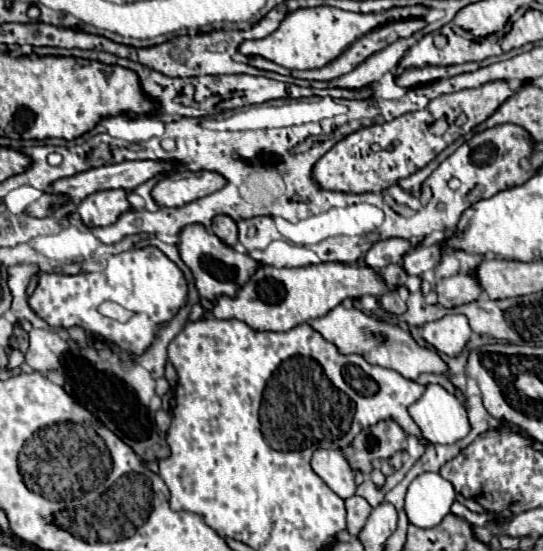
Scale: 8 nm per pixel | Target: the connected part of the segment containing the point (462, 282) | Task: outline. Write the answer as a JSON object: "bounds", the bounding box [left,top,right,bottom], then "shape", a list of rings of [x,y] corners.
{"bounds":[435,273,481,309],"shape":[[[457,273],[457,275],[451,275],[451,277],[437,281],[435,293],[439,297],[441,307],[453,309],[453,307],[477,301],[481,295],[481,289],[471,273],[467,273],[467,275]]]}

